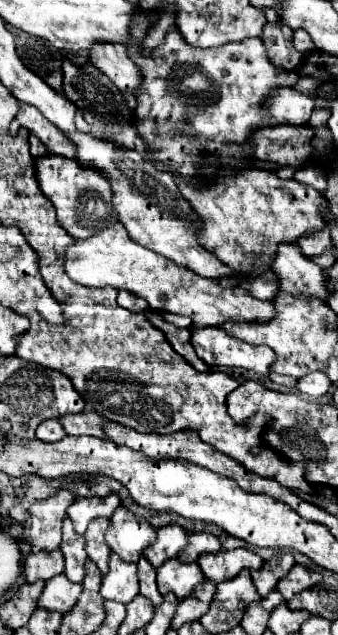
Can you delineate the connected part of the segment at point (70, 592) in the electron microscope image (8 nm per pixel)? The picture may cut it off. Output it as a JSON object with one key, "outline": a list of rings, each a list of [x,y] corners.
{"outline":[[[56,575],[50,579],[38,599],[38,607],[48,609],[48,611],[58,611],[58,613],[68,613],[76,601],[80,599],[82,587],[76,583],[70,583],[66,575]]]}

